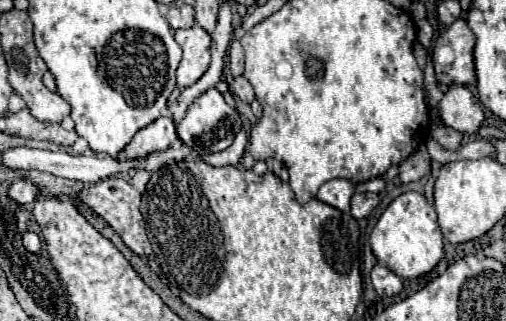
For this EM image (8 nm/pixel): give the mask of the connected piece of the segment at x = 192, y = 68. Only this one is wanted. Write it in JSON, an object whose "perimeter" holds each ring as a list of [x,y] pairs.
{"perimeter":[[[198,24],[188,30],[176,30],[176,42],[182,48],[182,60],[176,70],[176,84],[180,88],[192,86],[210,64],[210,34]]]}

